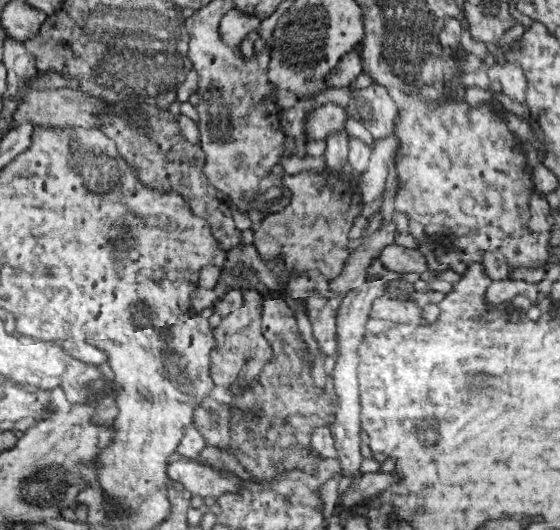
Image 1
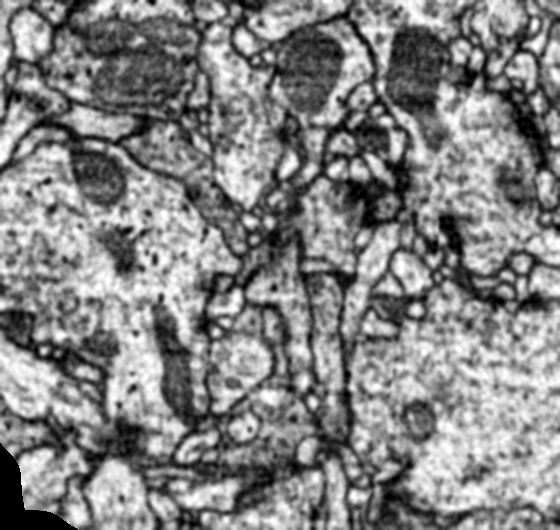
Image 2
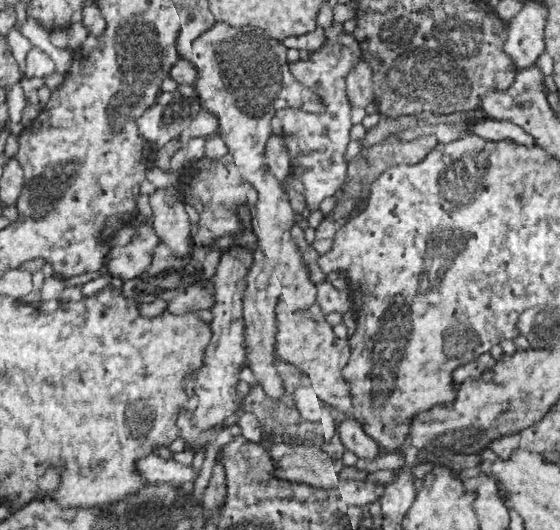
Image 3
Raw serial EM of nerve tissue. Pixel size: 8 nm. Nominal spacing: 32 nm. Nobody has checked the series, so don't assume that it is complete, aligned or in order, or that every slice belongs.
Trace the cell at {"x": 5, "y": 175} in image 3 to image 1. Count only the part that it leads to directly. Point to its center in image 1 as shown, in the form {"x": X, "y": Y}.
{"x": 542, "y": 222}

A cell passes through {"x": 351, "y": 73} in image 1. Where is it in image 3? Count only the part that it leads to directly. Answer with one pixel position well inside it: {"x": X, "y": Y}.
{"x": 182, "y": 73}

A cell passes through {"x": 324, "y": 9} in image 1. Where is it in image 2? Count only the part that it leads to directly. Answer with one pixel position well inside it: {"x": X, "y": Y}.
{"x": 316, "y": 69}

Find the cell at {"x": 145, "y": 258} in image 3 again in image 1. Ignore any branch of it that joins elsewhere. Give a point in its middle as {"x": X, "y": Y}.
{"x": 403, "y": 260}

